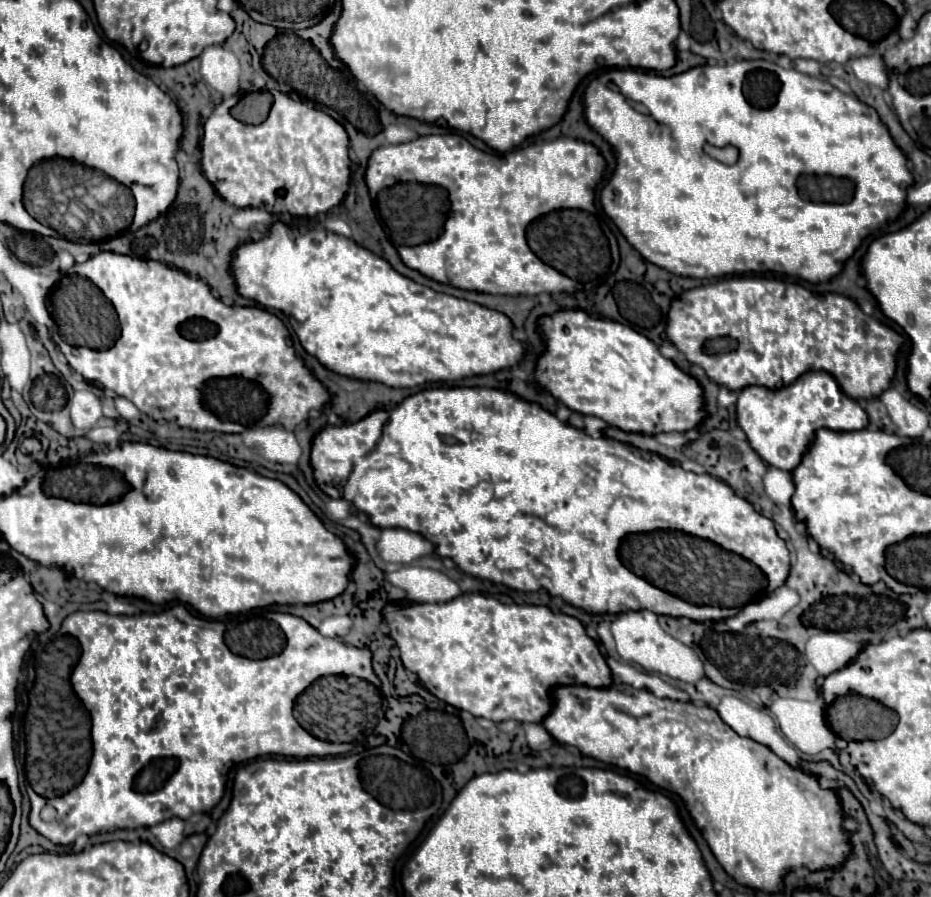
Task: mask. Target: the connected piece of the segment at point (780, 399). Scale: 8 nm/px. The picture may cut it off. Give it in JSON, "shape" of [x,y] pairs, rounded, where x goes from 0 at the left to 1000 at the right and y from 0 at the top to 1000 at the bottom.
{"shape":[[[867,414],[841,434],[796,434],[792,445],[792,472],[817,512],[822,512],[828,521],[852,525],[875,492],[878,478],[888,476],[895,480],[918,480],[929,478],[933,467],[925,452],[901,434],[897,420],[886,414]]]}

